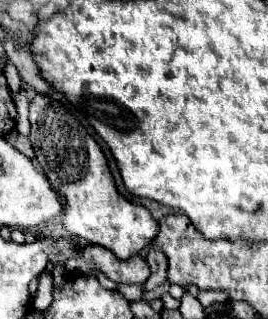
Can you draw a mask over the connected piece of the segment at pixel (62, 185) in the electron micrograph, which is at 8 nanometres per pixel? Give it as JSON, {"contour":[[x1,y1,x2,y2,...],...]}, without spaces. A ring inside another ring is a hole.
{"contour":[[39,92,31,98,29,122,29,140,33,144,35,158,41,168,49,168,47,178,51,186,67,202,63,214,65,230,91,244,99,244,113,250,115,256,121,260,141,252,147,244,151,244,151,240,159,232,159,224,153,220,146,207,134,204,117,192,109,162,101,146,87,132,87,128,81,126,79,120,61,102]]}

